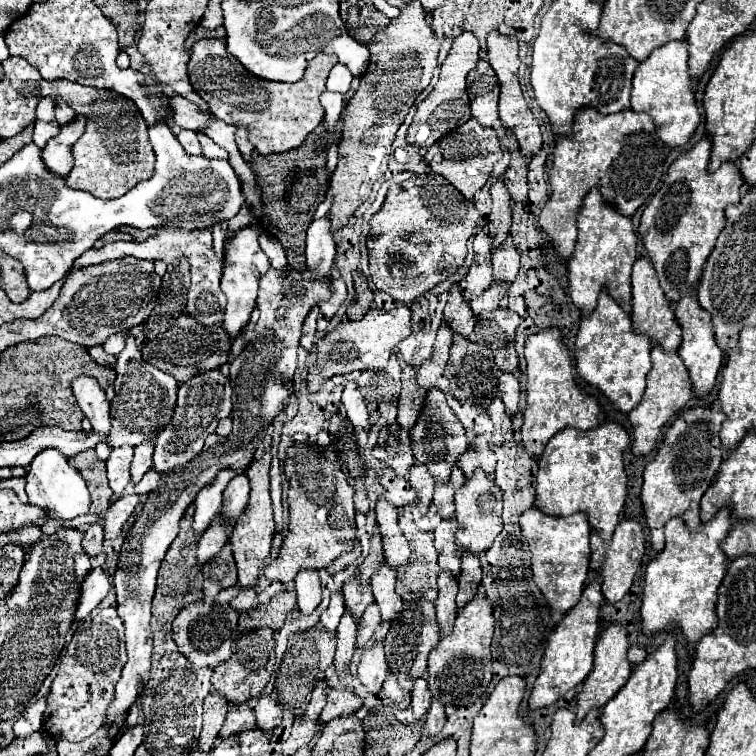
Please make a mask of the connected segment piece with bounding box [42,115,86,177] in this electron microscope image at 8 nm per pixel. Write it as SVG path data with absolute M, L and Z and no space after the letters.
M76 115L74 123L68 123L66 127L62 127L60 133L54 139L50 139L50 143L42 149L42 161L50 173L62 175L62 177L70 173L70 167L74 165L70 149L82 137L84 125L86 125L86 119L82 115Z

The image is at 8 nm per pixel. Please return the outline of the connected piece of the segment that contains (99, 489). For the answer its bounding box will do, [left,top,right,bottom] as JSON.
[68,449,112,513]

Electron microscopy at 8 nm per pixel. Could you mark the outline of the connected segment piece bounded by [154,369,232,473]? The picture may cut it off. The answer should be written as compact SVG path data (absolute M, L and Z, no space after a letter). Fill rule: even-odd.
M218 369L198 373L190 381L182 383L180 389L178 389L178 403L176 403L176 409L174 409L174 419L156 437L154 469L158 473L166 473L170 469L182 467L192 457L196 457L202 451L202 445L204 445L204 441L210 433L210 427L212 427L212 433L214 433L218 421L230 415L230 411L232 411L230 397L232 397L230 383Z

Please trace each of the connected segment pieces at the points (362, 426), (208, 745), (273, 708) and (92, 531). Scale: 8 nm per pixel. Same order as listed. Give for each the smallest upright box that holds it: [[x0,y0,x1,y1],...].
[[342,381,370,431],[198,691,228,753],[254,693,284,733],[82,523,104,557]]

